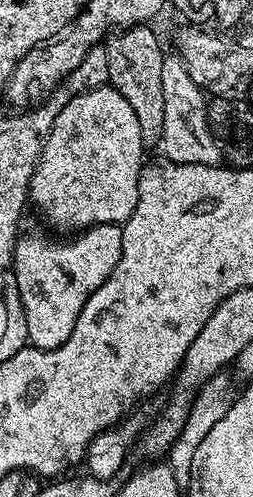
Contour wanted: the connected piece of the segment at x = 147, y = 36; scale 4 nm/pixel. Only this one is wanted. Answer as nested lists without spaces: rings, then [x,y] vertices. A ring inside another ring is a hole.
[[[149,23],[134,24],[131,28],[111,31],[104,41],[106,48],[106,76],[109,87],[122,94],[133,111],[140,127],[140,136],[143,147],[157,147],[161,143],[164,130],[164,90],[162,84],[162,68],[164,67],[164,49],[158,41],[156,33],[150,29]]]

